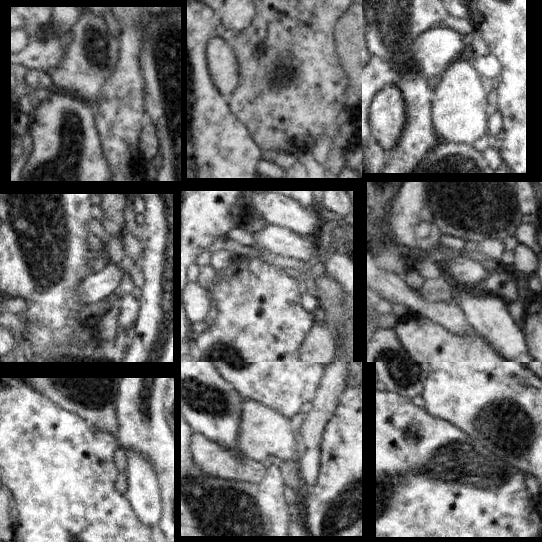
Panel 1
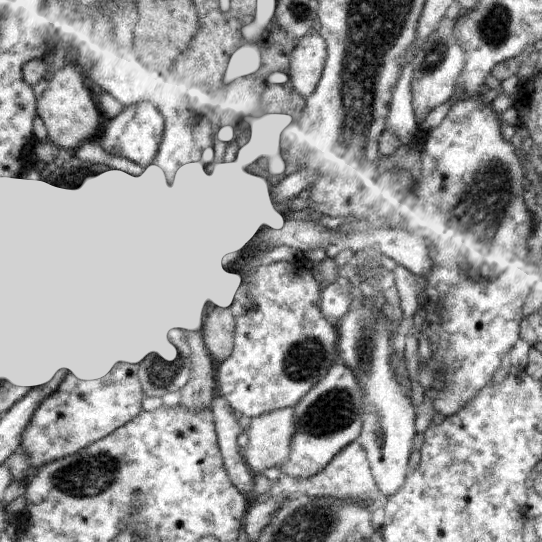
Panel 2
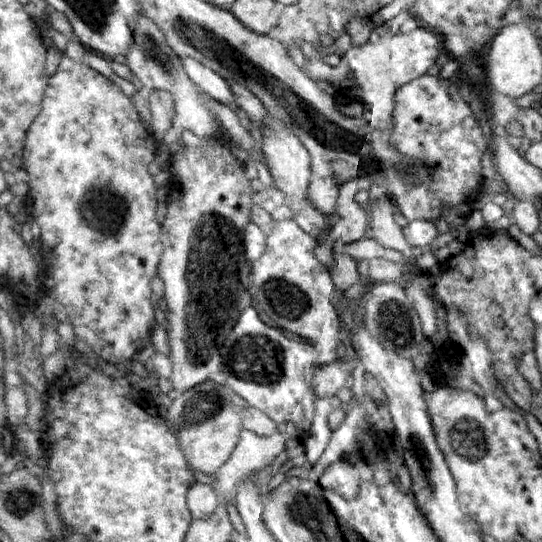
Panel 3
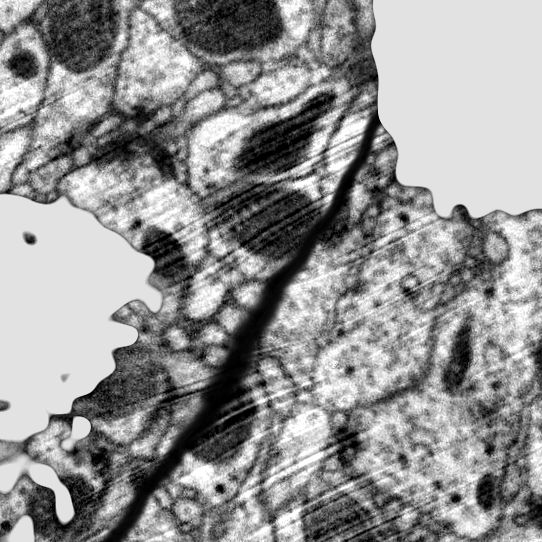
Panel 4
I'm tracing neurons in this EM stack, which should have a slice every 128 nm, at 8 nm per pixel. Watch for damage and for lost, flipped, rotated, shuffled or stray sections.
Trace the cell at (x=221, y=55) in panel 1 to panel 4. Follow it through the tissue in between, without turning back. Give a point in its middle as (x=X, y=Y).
(x=272, y=90)

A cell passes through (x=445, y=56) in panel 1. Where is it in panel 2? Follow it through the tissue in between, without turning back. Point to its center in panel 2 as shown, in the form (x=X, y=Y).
(x=186, y=148)

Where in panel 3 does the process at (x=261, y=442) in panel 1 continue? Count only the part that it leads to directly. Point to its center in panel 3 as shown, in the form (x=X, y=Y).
(x=328, y=380)

